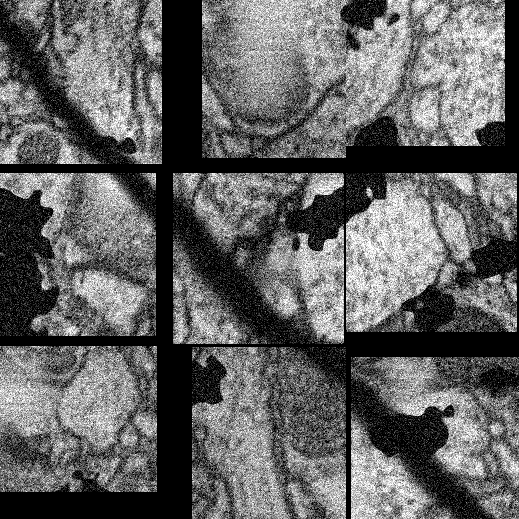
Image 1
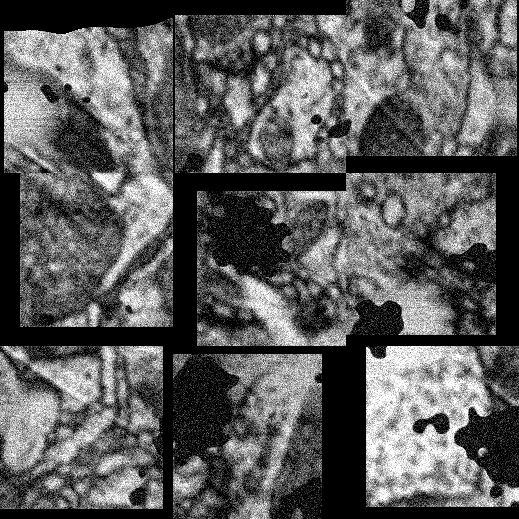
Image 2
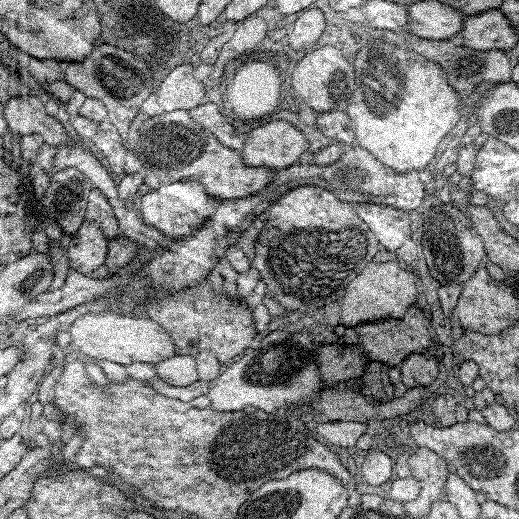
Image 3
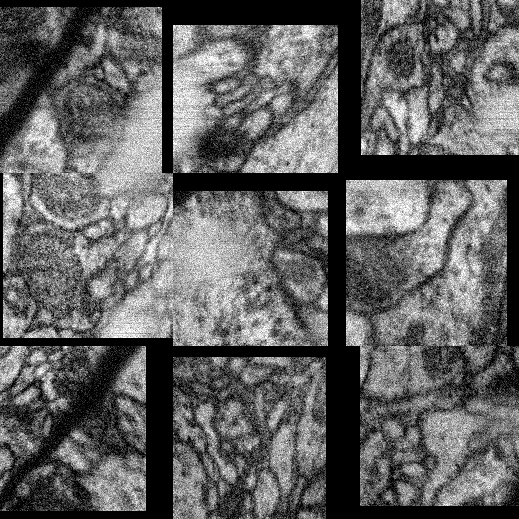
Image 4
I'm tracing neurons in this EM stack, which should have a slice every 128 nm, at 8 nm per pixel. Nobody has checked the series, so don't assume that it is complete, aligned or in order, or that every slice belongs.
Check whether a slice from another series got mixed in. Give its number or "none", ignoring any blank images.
3

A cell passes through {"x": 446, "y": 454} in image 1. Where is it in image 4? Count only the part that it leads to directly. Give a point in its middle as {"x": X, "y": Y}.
{"x": 140, "y": 500}

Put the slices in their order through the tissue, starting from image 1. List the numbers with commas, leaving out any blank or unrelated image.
1, 2, 4

